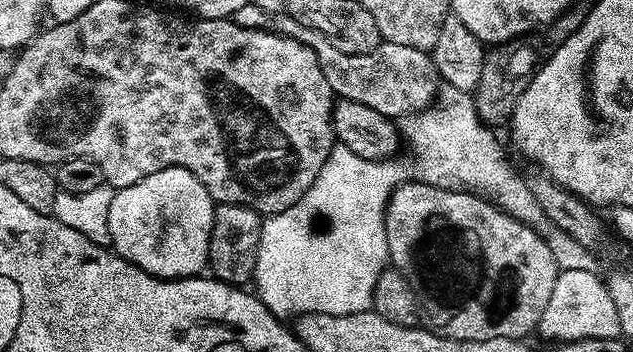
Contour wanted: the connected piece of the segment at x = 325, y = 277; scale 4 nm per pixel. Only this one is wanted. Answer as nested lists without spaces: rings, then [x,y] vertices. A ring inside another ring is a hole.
[[[442,84],[435,103],[420,113],[400,118],[399,130],[404,144],[409,144],[409,153],[413,157],[398,156],[396,159],[372,161],[353,154],[340,143],[334,144],[331,155],[327,155],[327,163],[323,163],[323,171],[315,175],[315,183],[307,187],[305,194],[291,207],[287,207],[287,211],[268,214],[262,220],[253,281],[257,285],[256,296],[275,316],[293,319],[303,313],[347,315],[372,310],[375,283],[379,283],[379,275],[390,264],[385,208],[394,191],[406,181],[421,181],[440,189],[459,189],[482,195],[496,204],[497,208],[535,230],[547,247],[551,247],[558,270],[593,273],[598,270],[596,255],[574,241],[571,235],[567,235],[547,217],[535,195],[531,195],[531,187],[527,187],[525,177],[517,174],[505,158],[505,149],[493,134],[496,132],[479,119],[470,94]]]

